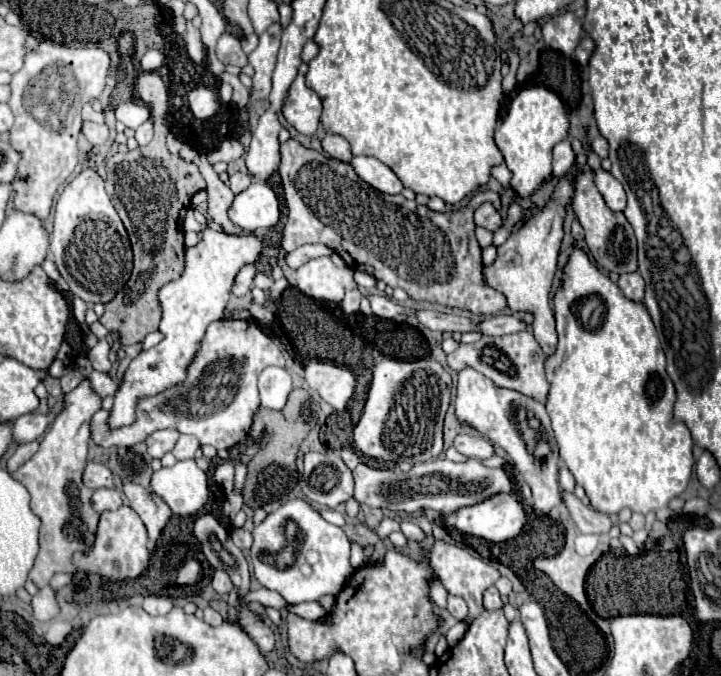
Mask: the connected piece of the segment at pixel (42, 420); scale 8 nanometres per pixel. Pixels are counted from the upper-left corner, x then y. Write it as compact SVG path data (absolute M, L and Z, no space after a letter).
M58 400L50 410L48 414L36 414L36 412L30 412L30 414L24 414L20 416L16 422L14 422L14 440L18 444L24 444L24 442L32 442L32 440L38 440L46 428L52 424L52 420L58 416L58 410L62 410L64 400Z

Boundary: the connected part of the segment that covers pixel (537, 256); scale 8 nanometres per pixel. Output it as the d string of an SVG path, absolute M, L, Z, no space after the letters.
M560 180L554 200L546 204L536 216L524 222L524 226L508 236L508 240L498 248L498 256L490 266L484 266L486 284L506 296L508 308L512 312L528 312L534 316L534 338L542 346L544 354L552 354L556 350L556 328L554 314L550 308L550 288L554 274L558 270L558 254L562 244L562 220L564 220L564 204L572 200L574 184L572 180Z

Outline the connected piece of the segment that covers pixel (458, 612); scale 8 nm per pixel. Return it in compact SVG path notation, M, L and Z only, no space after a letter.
M448 596L448 612L456 618L456 620L466 620L468 618L468 606L462 598L458 596Z

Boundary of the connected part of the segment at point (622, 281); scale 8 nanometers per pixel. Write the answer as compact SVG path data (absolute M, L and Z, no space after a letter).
M630 272L630 274L622 274L618 278L618 286L624 292L624 296L628 300L634 302L642 302L644 298L644 278L640 276L640 272Z

